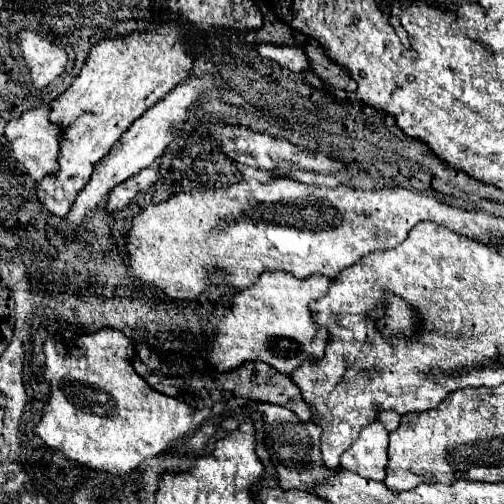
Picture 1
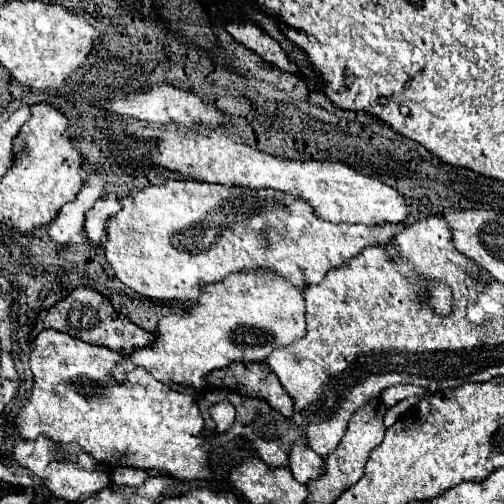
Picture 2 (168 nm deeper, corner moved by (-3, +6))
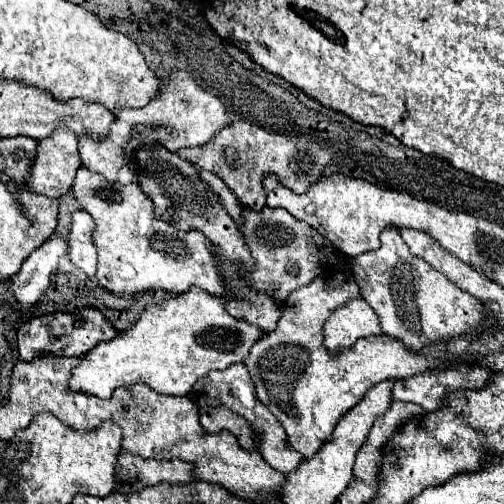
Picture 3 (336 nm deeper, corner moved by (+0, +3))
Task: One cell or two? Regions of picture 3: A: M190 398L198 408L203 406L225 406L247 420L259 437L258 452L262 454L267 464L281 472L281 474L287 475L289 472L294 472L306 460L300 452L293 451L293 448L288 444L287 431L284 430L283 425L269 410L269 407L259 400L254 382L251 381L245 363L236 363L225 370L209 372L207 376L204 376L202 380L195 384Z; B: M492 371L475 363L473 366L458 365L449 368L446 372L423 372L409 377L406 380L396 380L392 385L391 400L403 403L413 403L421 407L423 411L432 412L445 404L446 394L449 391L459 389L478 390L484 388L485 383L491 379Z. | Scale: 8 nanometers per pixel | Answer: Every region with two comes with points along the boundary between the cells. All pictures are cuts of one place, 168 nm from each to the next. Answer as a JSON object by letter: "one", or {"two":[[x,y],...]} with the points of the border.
{"A":"one","B":"one"}

